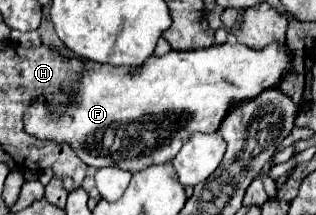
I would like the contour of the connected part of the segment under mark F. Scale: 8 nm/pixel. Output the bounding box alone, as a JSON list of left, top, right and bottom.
[23,42,293,172]

